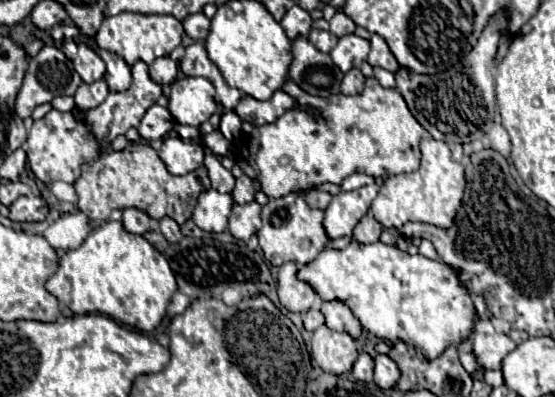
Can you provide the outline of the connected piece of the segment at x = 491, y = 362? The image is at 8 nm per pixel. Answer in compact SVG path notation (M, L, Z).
M478 321L474 327L474 355L484 369L502 369L502 361L508 353L516 349L516 343L504 335L496 333L490 321Z

